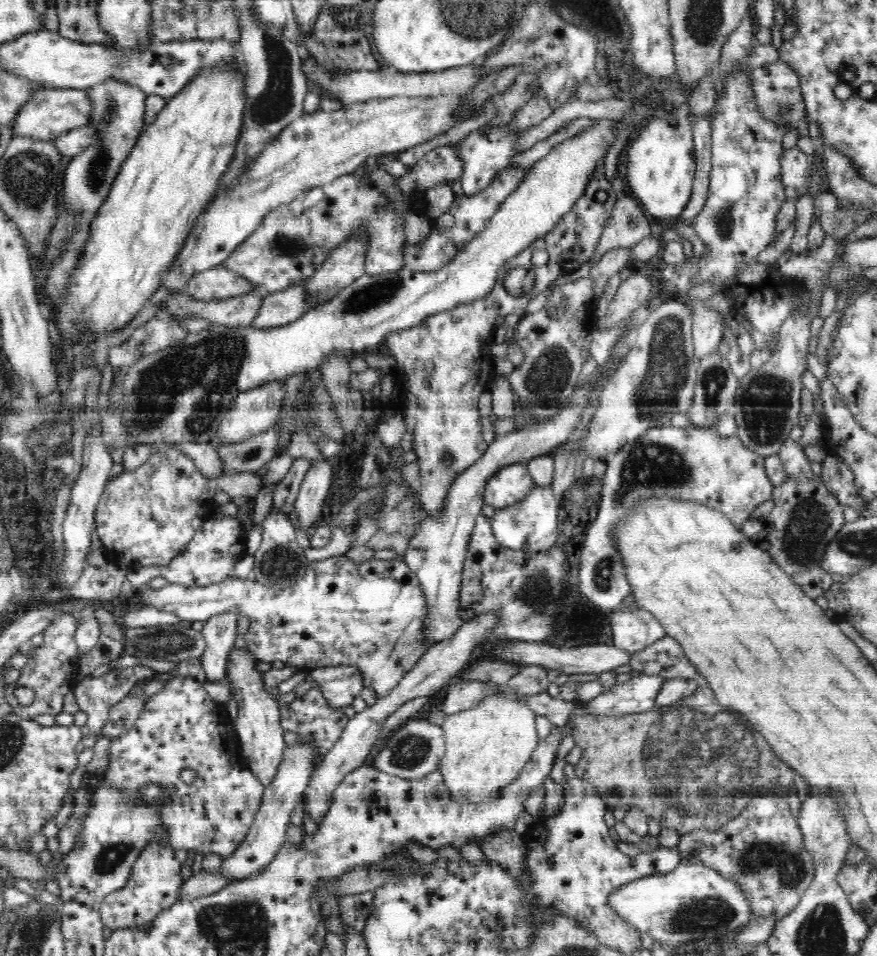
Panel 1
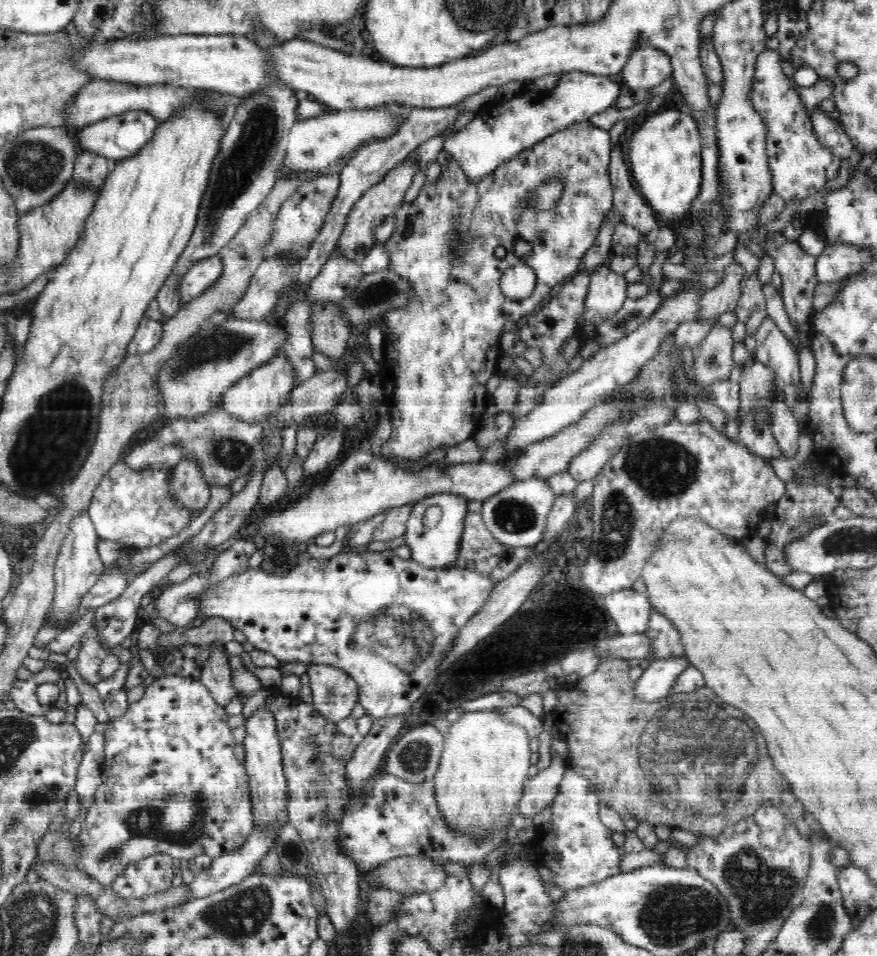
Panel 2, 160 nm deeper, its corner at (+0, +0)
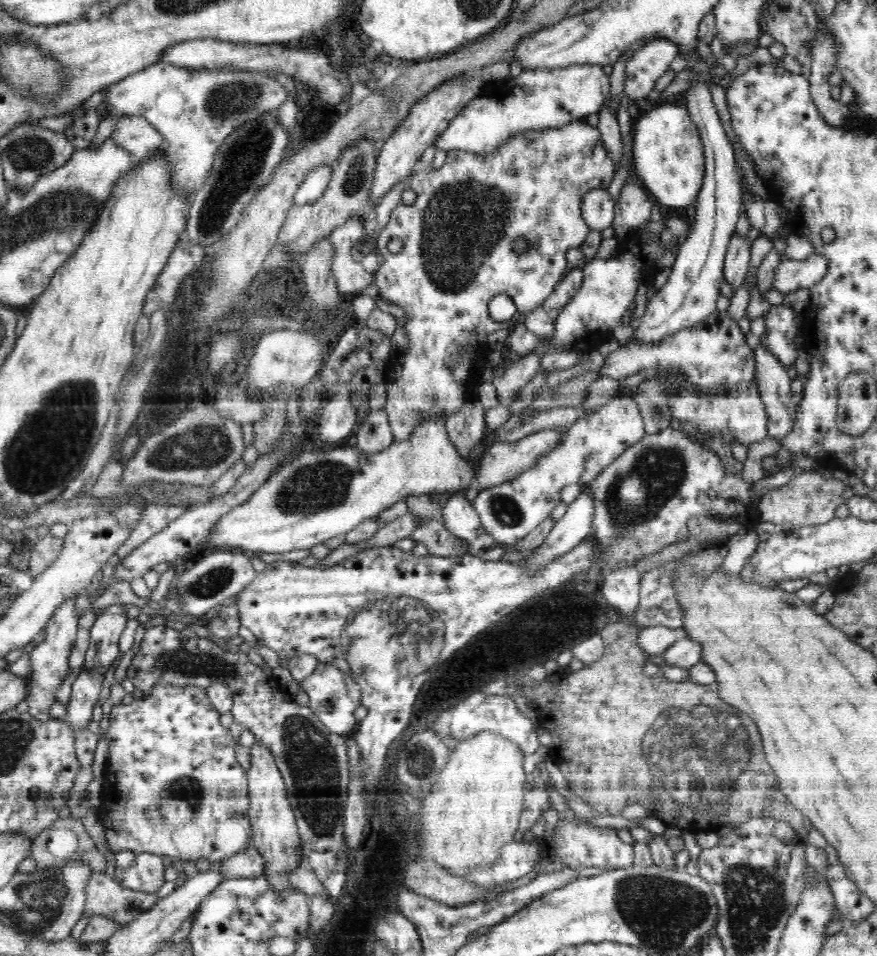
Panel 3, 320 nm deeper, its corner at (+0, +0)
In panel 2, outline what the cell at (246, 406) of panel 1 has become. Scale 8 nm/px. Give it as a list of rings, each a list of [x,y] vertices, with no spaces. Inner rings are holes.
[[[276,353],[270,361],[251,370],[245,377],[235,382],[222,396],[222,409],[231,416],[249,424],[266,423],[279,406],[290,400],[294,388],[294,367],[284,353]]]

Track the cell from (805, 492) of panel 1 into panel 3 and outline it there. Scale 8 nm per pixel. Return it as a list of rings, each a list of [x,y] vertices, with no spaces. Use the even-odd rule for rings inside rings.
[[[758,343],[755,353],[757,383],[760,399],[769,417],[768,433],[777,440],[790,434],[797,418],[797,408],[793,403],[791,382],[784,363],[776,360],[772,351]]]

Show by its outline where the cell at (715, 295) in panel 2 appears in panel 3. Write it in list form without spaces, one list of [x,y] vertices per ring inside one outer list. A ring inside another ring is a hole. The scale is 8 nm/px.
[[[735,233],[731,236],[724,262],[723,278],[735,290],[747,280],[750,268],[750,240],[746,235]]]

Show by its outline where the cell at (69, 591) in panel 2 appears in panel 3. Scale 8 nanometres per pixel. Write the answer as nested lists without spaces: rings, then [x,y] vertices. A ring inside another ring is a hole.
[[[76,597],[68,598],[66,602],[62,602],[58,606],[52,618],[47,622],[45,639],[36,646],[29,648],[32,673],[28,677],[30,696],[25,701],[28,703],[27,712],[29,715],[38,719],[40,722],[54,720],[54,717],[50,717],[50,709],[57,702],[56,690],[62,686],[62,682],[70,674],[68,658],[70,658],[70,652],[72,652],[72,648],[76,644],[76,631],[78,630],[79,618],[74,608]]]

